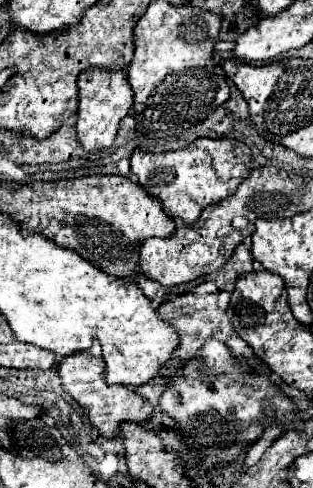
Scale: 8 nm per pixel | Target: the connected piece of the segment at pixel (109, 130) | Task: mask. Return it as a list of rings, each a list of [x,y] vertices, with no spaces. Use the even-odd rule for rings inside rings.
[[[88,67],[78,77],[78,89],[80,89],[80,105],[78,105],[76,129],[80,143],[90,151],[112,145],[118,131],[118,123],[122,121],[122,117],[128,115],[134,99],[134,91],[128,85],[126,69],[102,71],[100,67]]]

